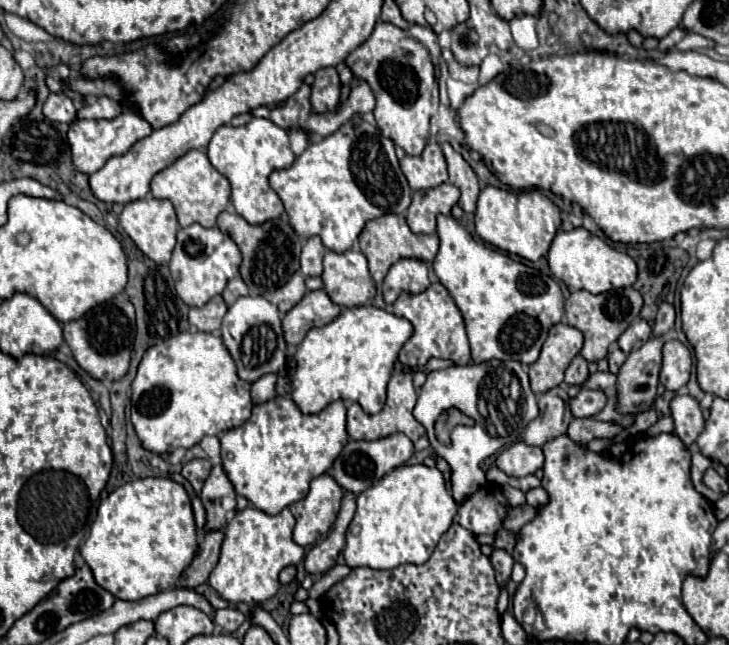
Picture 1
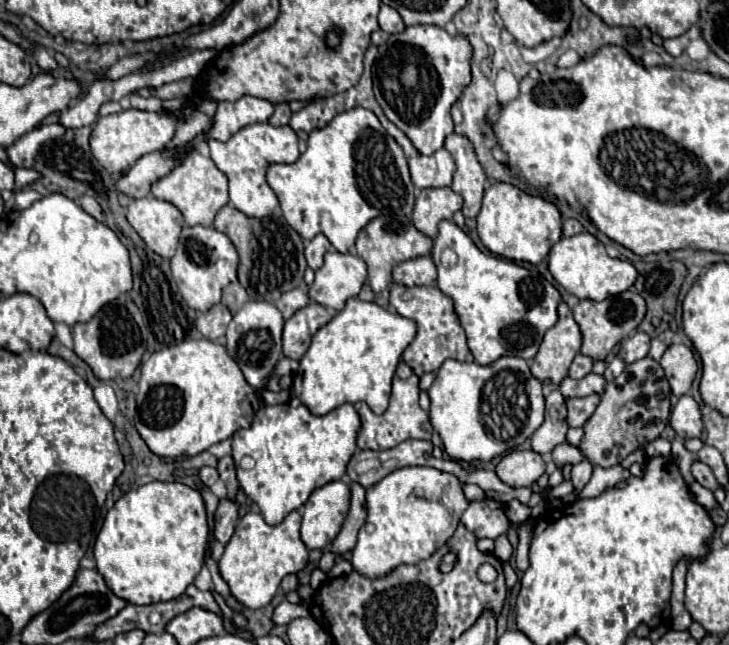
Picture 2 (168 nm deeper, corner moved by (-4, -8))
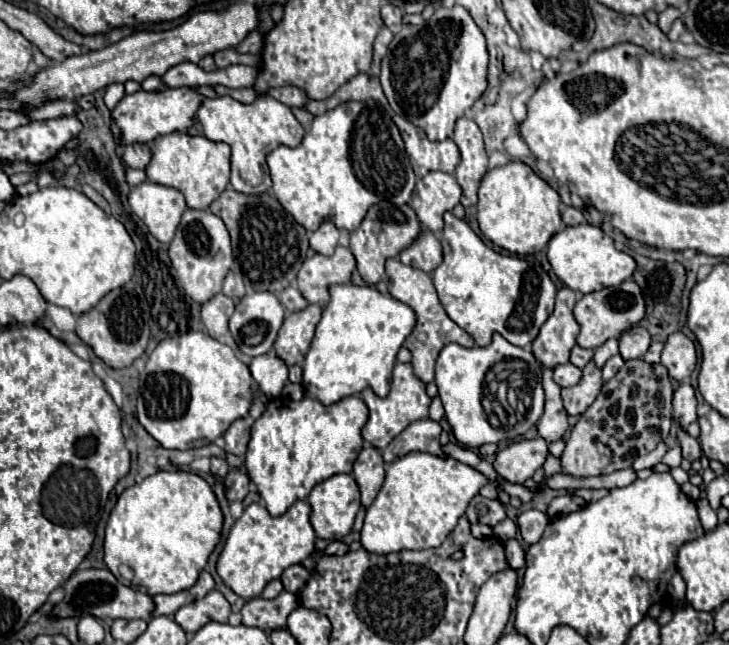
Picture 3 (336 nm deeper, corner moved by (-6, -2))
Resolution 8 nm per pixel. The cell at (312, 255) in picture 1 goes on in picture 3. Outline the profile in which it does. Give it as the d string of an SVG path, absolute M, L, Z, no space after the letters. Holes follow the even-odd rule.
M327 220L323 222L315 232L311 232L309 236L309 242L311 242L311 248L323 256L331 256L335 246L337 246L337 240L339 240L339 230L337 226Z

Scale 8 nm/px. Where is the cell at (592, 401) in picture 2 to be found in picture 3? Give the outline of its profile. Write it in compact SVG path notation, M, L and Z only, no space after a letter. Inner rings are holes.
M591 360L585 368L583 368L583 376L581 382L571 386L571 388L563 388L561 390L561 398L565 404L565 410L571 416L579 416L583 414L593 400L597 398L597 394L601 392L603 386L603 378L601 378L601 370L595 366L595 362Z

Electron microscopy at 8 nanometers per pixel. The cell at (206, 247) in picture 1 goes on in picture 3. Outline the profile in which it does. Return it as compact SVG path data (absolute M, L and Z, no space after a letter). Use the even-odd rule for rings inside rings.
M187 208L179 228L175 232L175 238L169 244L169 260L173 268L177 270L177 276L181 278L183 290L199 304L205 304L211 300L217 292L221 292L223 278L227 276L233 256L231 256L231 240L229 232L223 224L223 220L209 210L191 210Z

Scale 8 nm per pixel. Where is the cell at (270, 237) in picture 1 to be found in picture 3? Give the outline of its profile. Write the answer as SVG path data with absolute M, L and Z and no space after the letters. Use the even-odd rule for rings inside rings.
M227 188L209 206L209 210L225 222L231 234L233 260L239 266L249 292L281 292L295 282L295 274L307 256L309 238L307 230L295 222L295 218L277 202L273 194L263 192L249 196Z

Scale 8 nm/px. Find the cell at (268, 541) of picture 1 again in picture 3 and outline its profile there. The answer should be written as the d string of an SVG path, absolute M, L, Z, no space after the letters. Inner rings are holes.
M297 500L285 514L273 518L265 506L249 504L243 516L229 532L227 544L217 562L217 574L221 580L245 600L261 596L263 586L269 580L281 576L281 572L293 564L303 562L315 548L315 530L311 526L311 504Z

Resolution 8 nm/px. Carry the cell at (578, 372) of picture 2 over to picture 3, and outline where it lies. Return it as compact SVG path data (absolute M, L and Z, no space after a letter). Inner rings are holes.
M573 346L573 350L571 350L571 362L577 368L583 368L593 358L593 354L595 354L595 350L587 350L587 348L581 348L581 346Z

